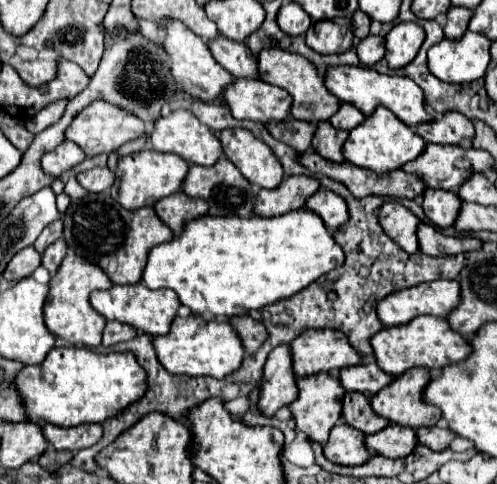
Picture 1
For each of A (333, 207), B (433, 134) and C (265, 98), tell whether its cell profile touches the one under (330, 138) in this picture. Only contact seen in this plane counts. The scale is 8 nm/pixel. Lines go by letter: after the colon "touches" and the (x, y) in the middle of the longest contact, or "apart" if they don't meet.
A: apart
B: apart
C: apart

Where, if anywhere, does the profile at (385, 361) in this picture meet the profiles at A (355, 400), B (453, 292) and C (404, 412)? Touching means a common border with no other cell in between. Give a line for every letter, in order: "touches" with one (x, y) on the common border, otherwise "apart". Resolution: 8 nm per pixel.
A: apart
B: touches (415, 318)
C: touches (412, 368)

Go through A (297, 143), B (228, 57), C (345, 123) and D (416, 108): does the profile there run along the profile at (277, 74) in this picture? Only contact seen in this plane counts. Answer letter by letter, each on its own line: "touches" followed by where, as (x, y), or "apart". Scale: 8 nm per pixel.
A: touches (303, 120)
B: touches (257, 66)
C: touches (335, 112)
D: touches (329, 89)

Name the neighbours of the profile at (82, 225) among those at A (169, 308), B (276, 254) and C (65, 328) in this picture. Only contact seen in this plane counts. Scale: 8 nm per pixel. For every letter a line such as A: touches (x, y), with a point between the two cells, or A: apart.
A: touches (127, 284)
B: touches (149, 254)
C: touches (93, 263)

